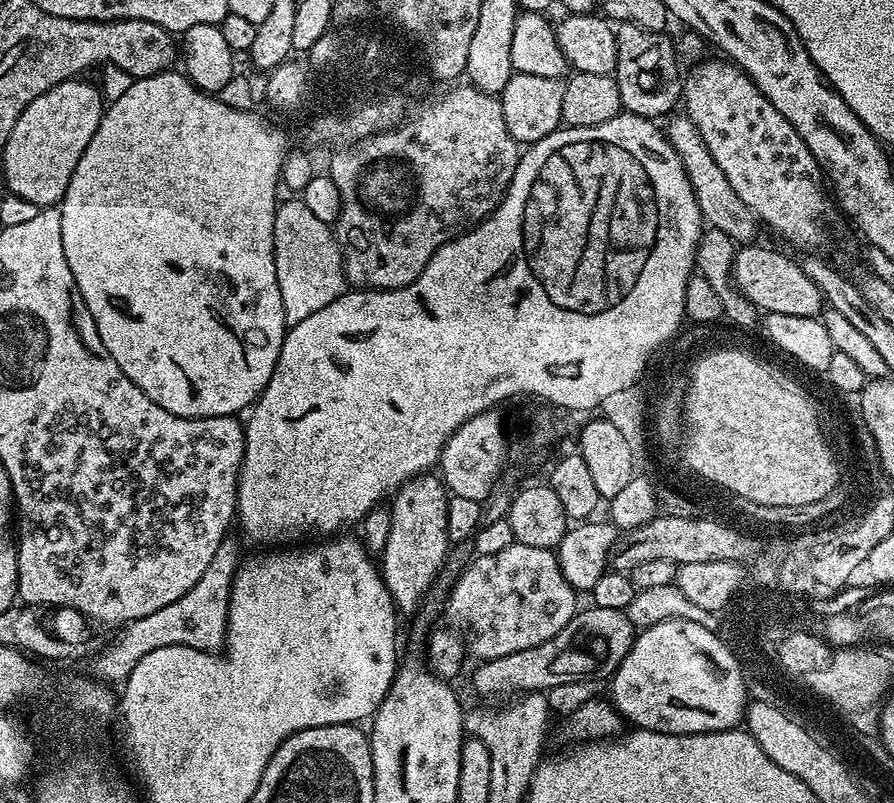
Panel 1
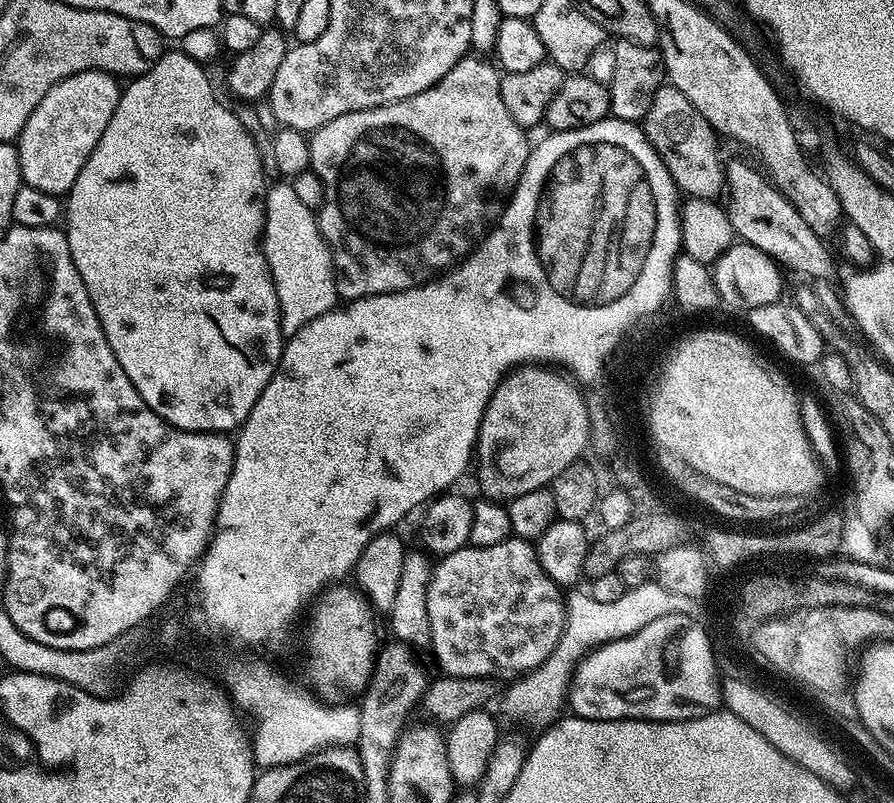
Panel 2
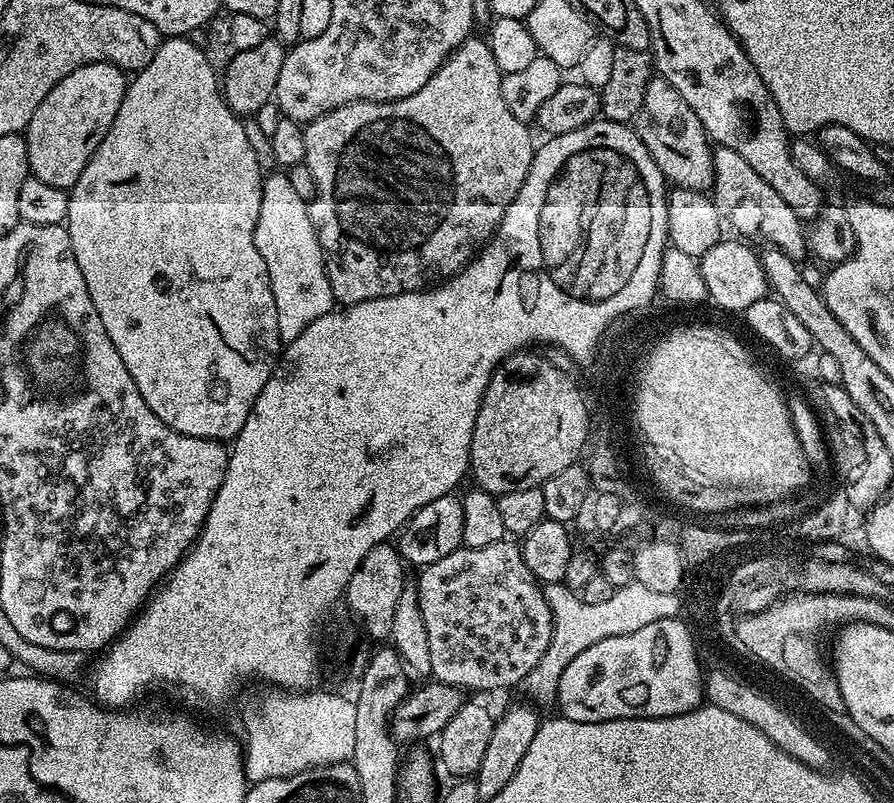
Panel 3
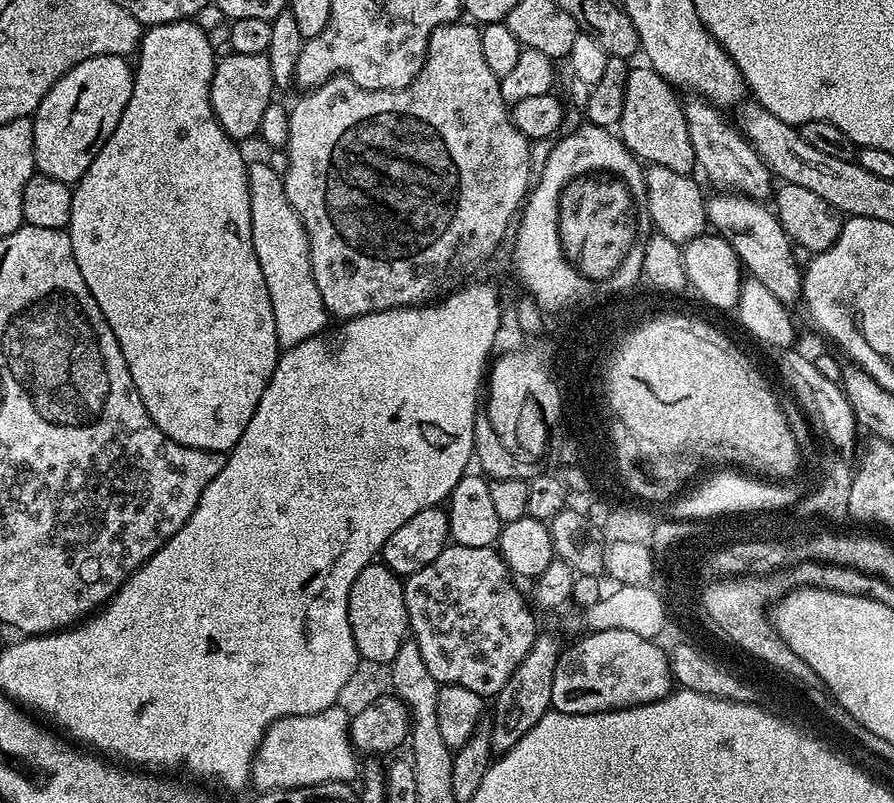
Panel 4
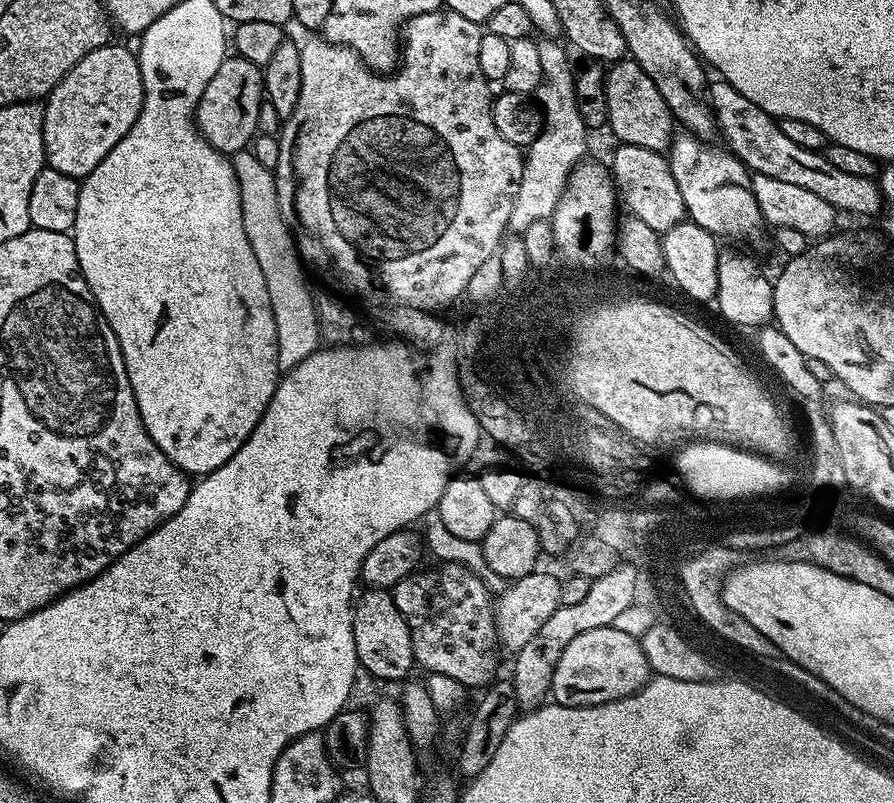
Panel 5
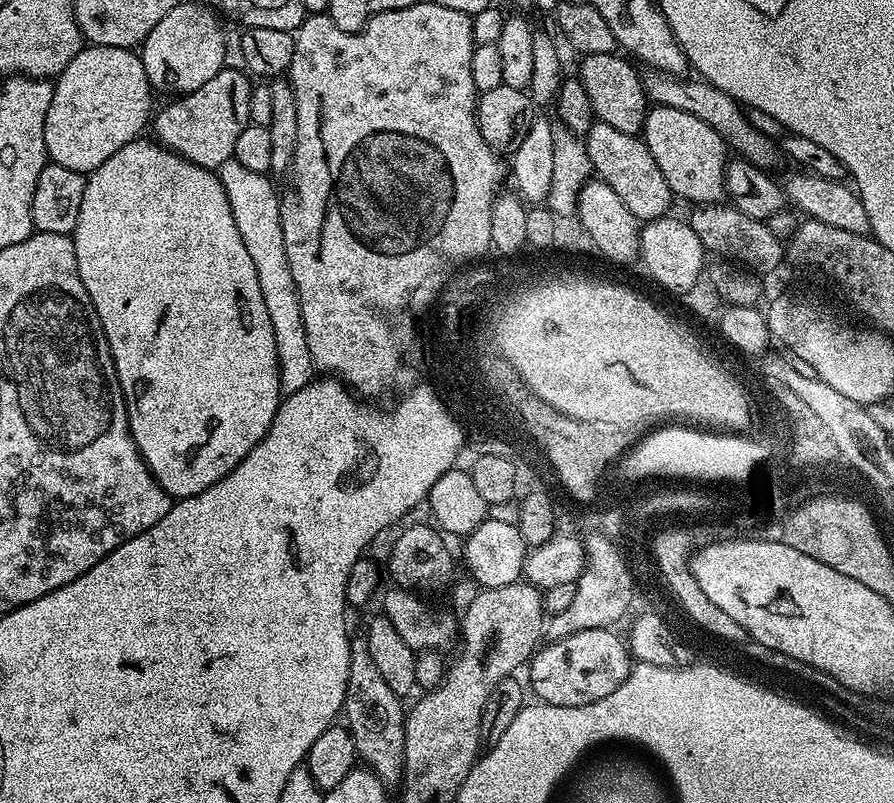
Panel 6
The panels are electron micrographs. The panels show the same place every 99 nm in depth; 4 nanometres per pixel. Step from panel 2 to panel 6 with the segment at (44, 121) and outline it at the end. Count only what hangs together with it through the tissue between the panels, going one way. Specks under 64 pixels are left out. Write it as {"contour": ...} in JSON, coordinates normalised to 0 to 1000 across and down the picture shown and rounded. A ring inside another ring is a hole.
{"contour":[[[128,57],[91,59],[89,65],[78,77],[78,82],[74,82],[74,87],[69,87],[60,100],[56,137],[49,153],[55,200],[65,207],[74,207],[74,212],[95,217],[114,207],[114,202],[119,202],[123,192],[132,192],[136,182],[141,182],[160,166],[157,163],[164,154],[167,158],[168,146],[172,139],[170,118],[172,111],[166,101],[161,76],[149,61]]]}

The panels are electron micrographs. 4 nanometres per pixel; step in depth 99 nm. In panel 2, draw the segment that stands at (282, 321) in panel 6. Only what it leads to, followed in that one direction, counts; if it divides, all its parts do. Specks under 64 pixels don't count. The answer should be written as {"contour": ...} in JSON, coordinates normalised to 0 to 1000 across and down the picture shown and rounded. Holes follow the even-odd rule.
{"contour":[[[313,227],[299,235],[295,247],[295,286],[293,290],[293,308],[300,335],[306,351],[309,370],[314,385],[322,384],[353,384],[349,386],[366,386],[375,384],[378,379],[376,367],[376,335],[371,326],[371,314],[362,300],[358,289],[358,275],[355,265],[349,264],[336,250],[336,244],[326,234],[326,228]]]}

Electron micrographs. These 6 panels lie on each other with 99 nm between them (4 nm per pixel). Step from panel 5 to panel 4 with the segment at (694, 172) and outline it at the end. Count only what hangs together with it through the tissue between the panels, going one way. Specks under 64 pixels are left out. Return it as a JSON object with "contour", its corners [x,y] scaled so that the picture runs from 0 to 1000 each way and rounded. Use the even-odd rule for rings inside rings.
{"contour":[[[801,242],[791,250],[792,278],[826,316],[831,337],[852,351],[877,380],[886,381],[897,369],[897,335],[888,326],[886,298],[875,286],[867,263],[856,253],[827,242]]]}

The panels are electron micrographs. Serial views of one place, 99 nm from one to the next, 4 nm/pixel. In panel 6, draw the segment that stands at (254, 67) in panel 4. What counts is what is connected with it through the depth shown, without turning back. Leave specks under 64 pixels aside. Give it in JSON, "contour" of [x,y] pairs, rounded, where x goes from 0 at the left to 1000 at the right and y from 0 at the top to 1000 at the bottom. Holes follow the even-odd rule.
{"contour":[[[252,82],[221,112],[189,123],[192,126],[173,141],[173,173],[227,209],[244,212],[248,202],[261,198],[268,168],[280,159],[280,117],[284,108],[279,91],[265,85]]]}

